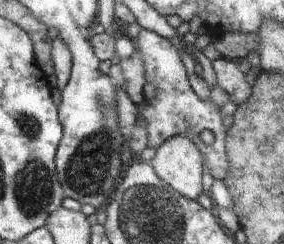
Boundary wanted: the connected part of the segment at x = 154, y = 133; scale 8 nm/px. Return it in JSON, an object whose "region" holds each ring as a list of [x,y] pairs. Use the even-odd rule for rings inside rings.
{"region":[[[140,28],[140,32],[134,38],[137,42],[137,51],[134,51],[133,55],[141,59],[144,70],[141,102],[136,105],[136,118],[144,120],[147,147],[156,149],[172,136],[184,136],[191,140],[191,144],[200,152],[202,164],[212,179],[223,181],[228,170],[228,162],[226,162],[224,147],[226,130],[222,125],[220,107],[216,106],[210,98],[201,100],[190,89],[180,52],[172,46],[170,40],[144,28]],[[202,130],[208,130],[214,137],[211,144],[203,144],[200,140]]]}

